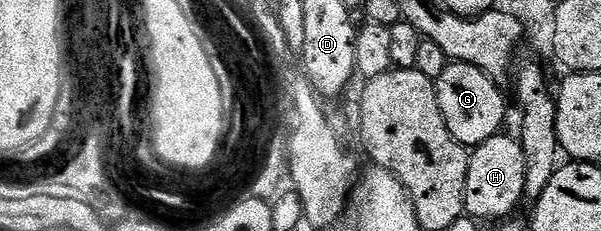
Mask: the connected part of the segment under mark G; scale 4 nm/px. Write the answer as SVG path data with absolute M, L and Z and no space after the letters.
M457 62L447 63L446 69L440 74L436 81L438 90L438 105L440 114L458 144L465 144L467 149L473 150L478 145L488 142L488 138L499 135L503 131L502 123L506 120L506 100L502 97L499 85L488 74L481 72L471 64L460 64Z

